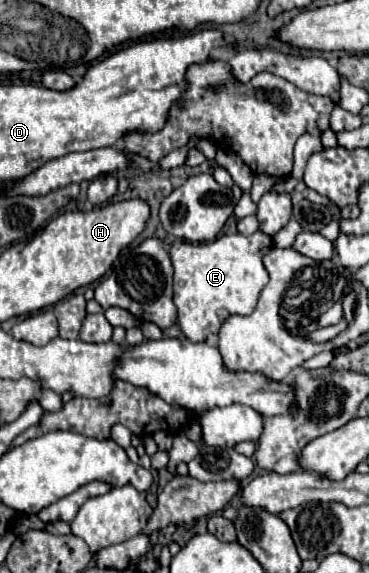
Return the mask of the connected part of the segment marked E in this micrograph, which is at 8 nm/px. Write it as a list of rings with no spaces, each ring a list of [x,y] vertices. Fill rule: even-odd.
[[[257,231],[249,237],[245,237],[241,233],[233,233],[233,235],[217,237],[215,241],[192,243],[177,239],[173,243],[169,255],[171,255],[173,267],[175,267],[173,291],[175,291],[175,305],[179,311],[177,321],[179,321],[181,331],[187,335],[189,341],[195,341],[195,343],[205,341],[207,335],[219,333],[219,327],[223,323],[223,317],[219,317],[219,311],[223,311],[225,315],[249,315],[249,313],[253,313],[261,289],[269,281],[269,273],[263,265],[263,257],[271,249],[273,249],[271,237],[261,233],[261,231]]]

